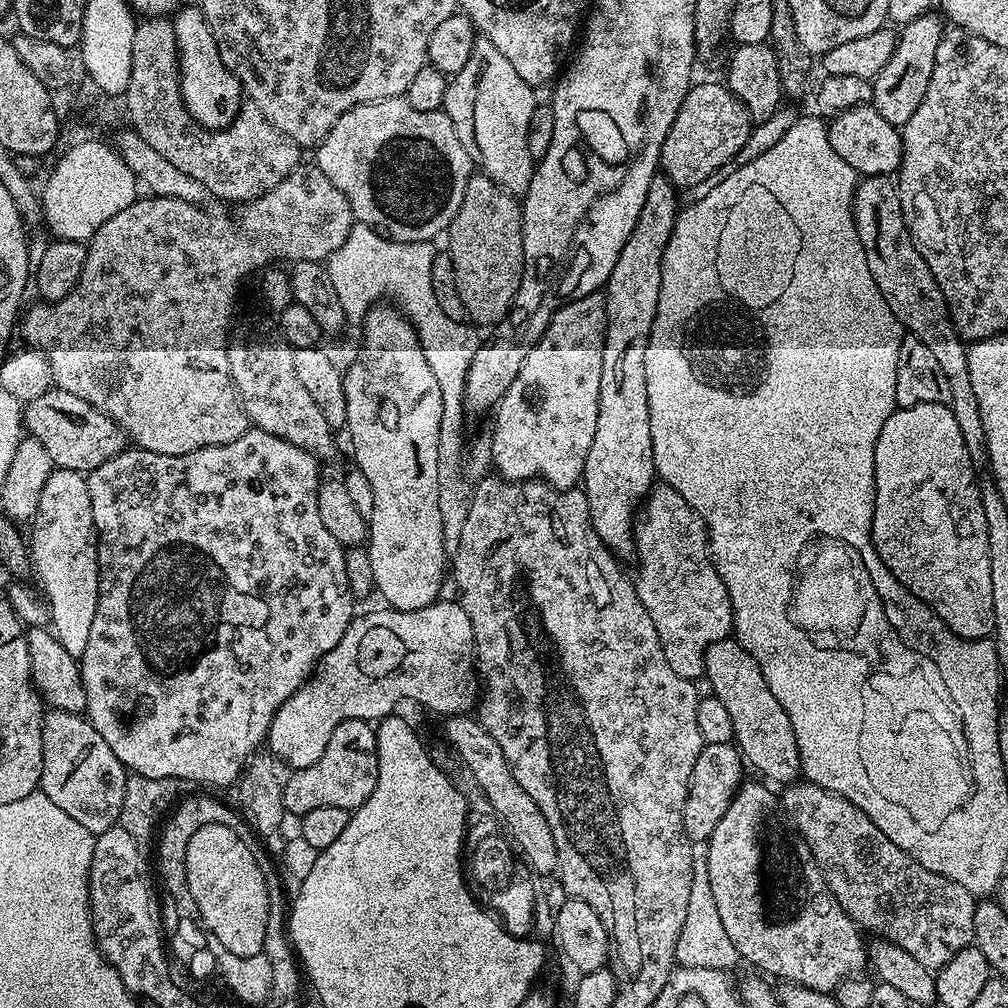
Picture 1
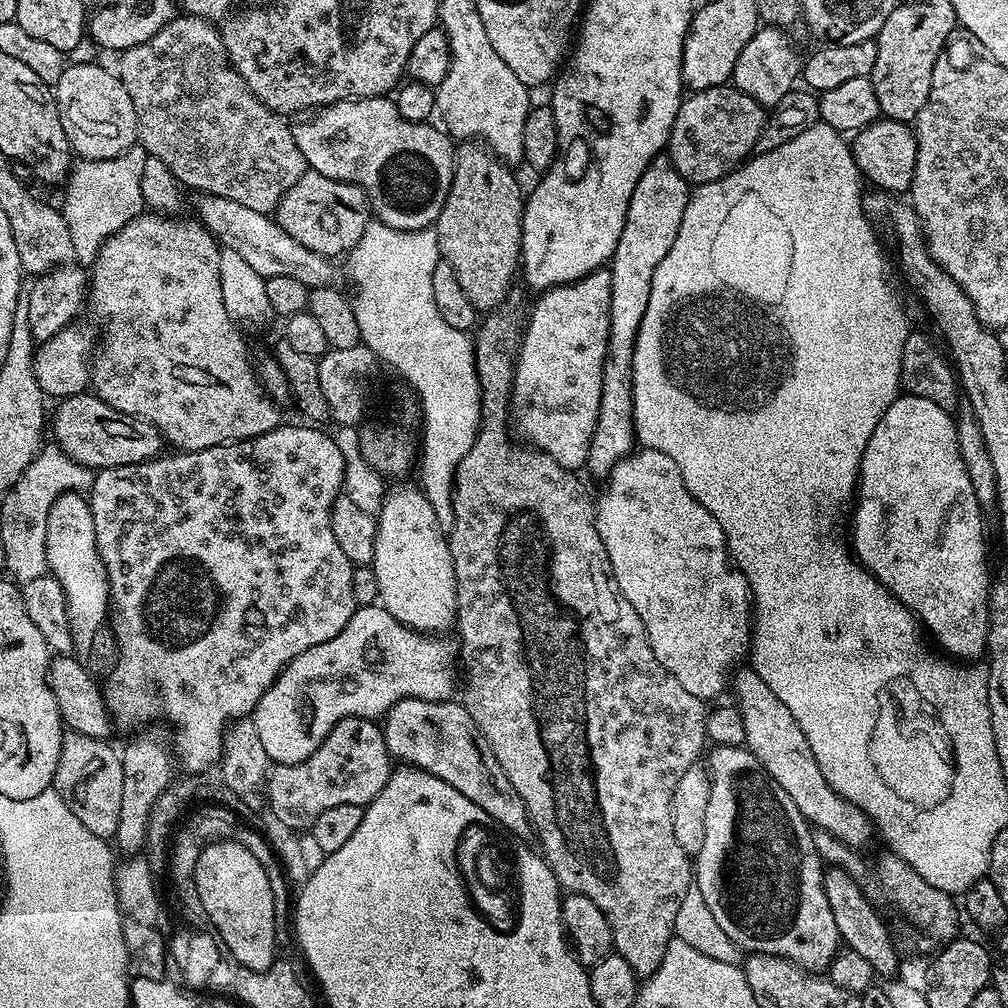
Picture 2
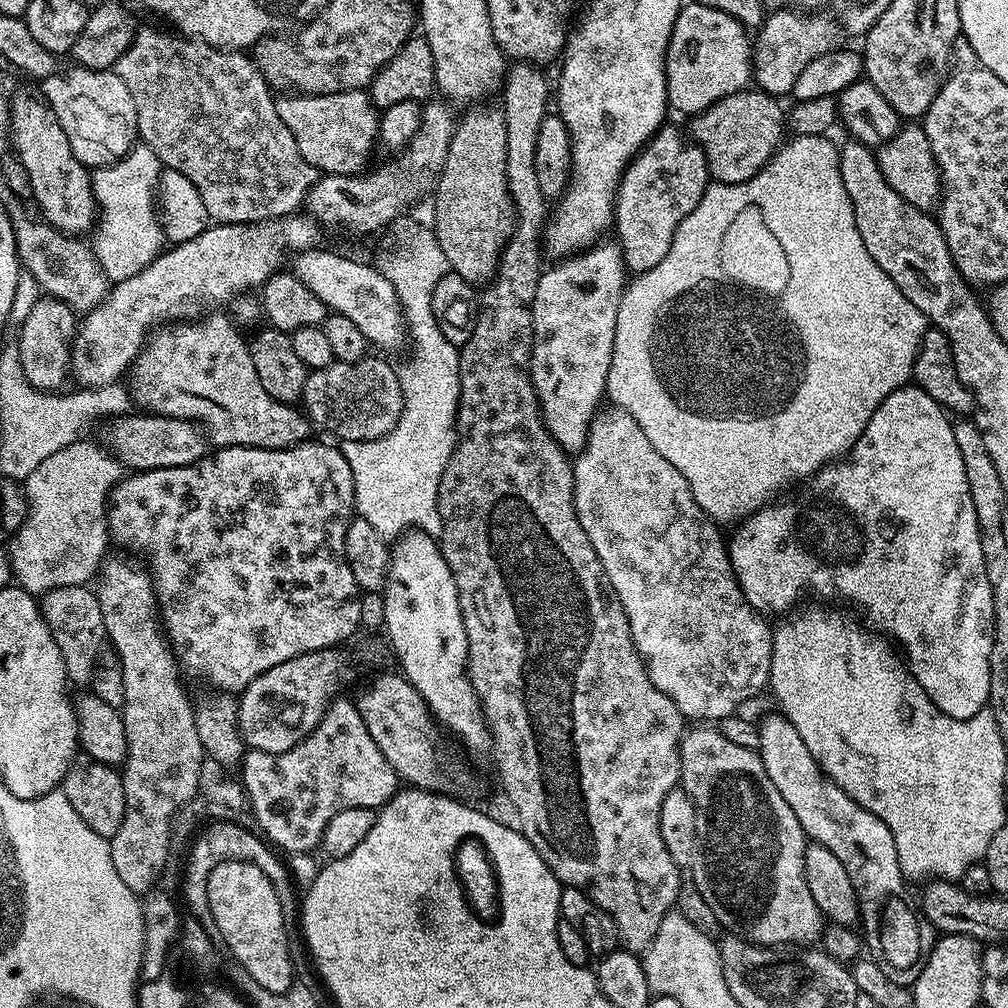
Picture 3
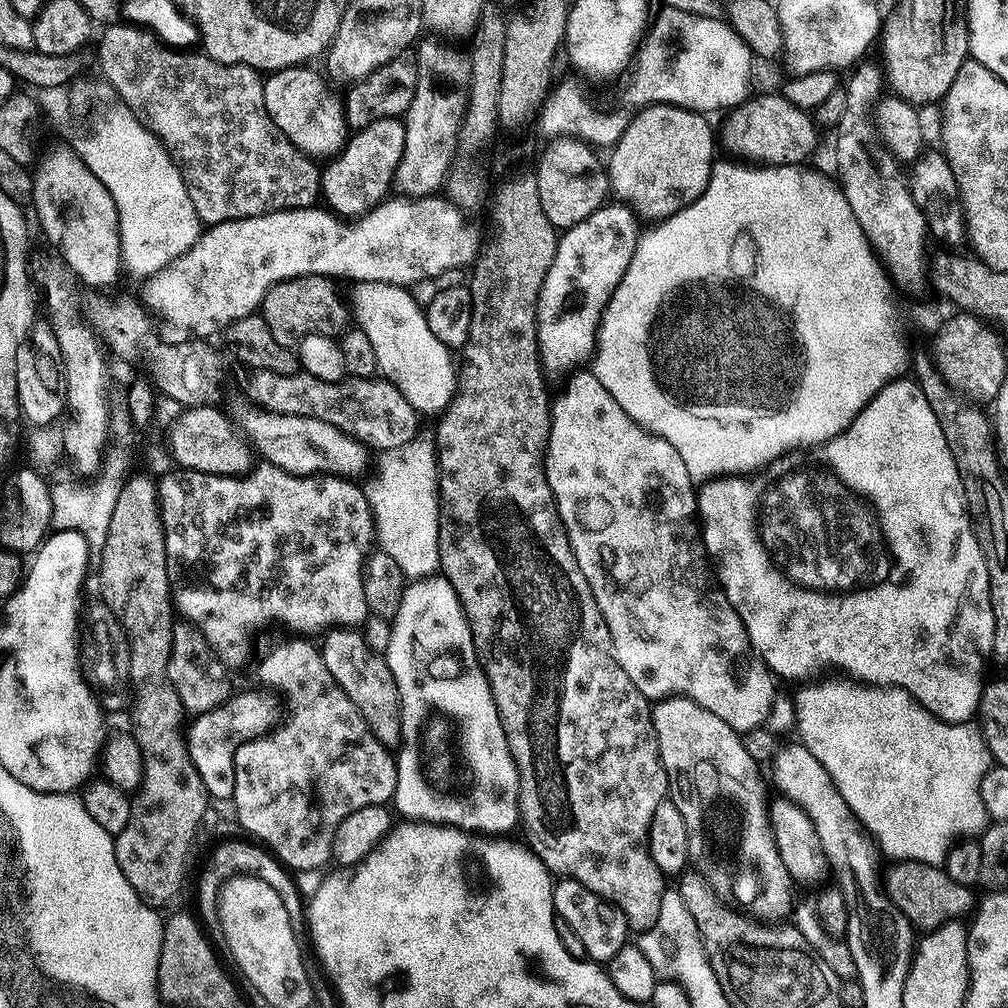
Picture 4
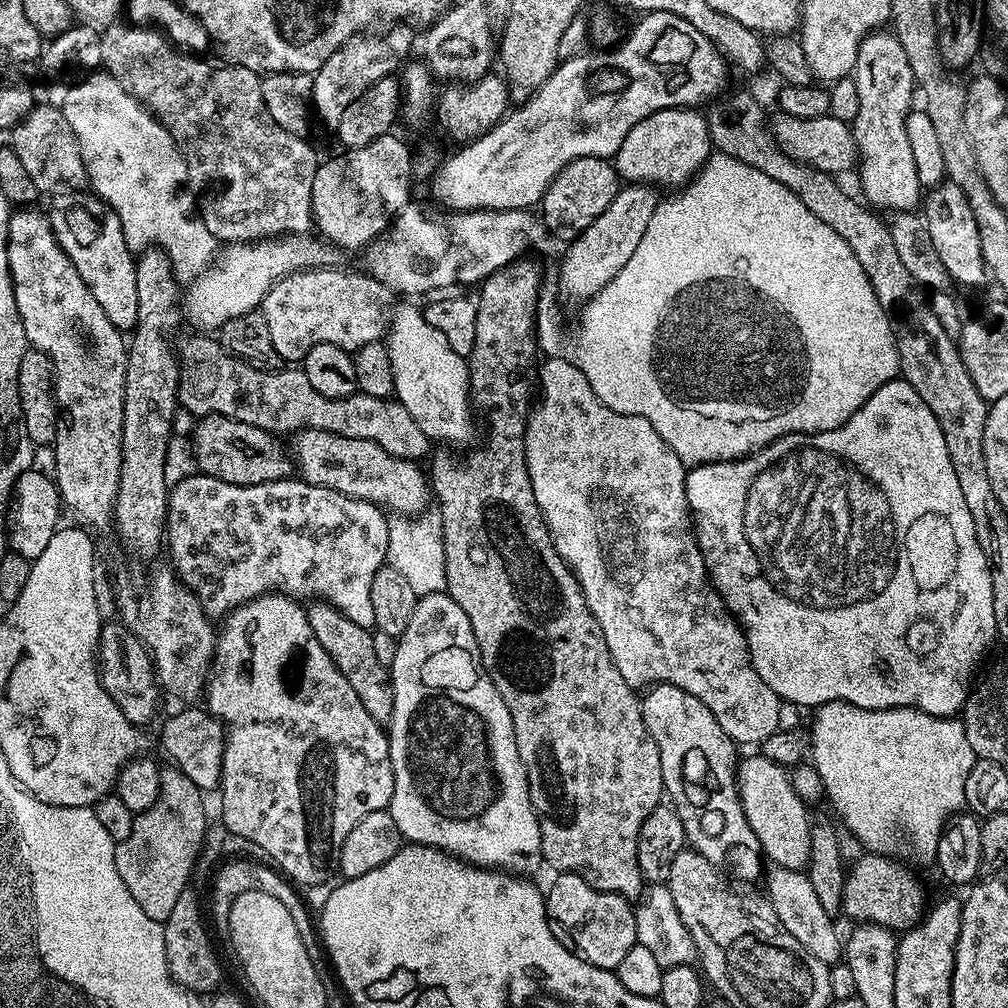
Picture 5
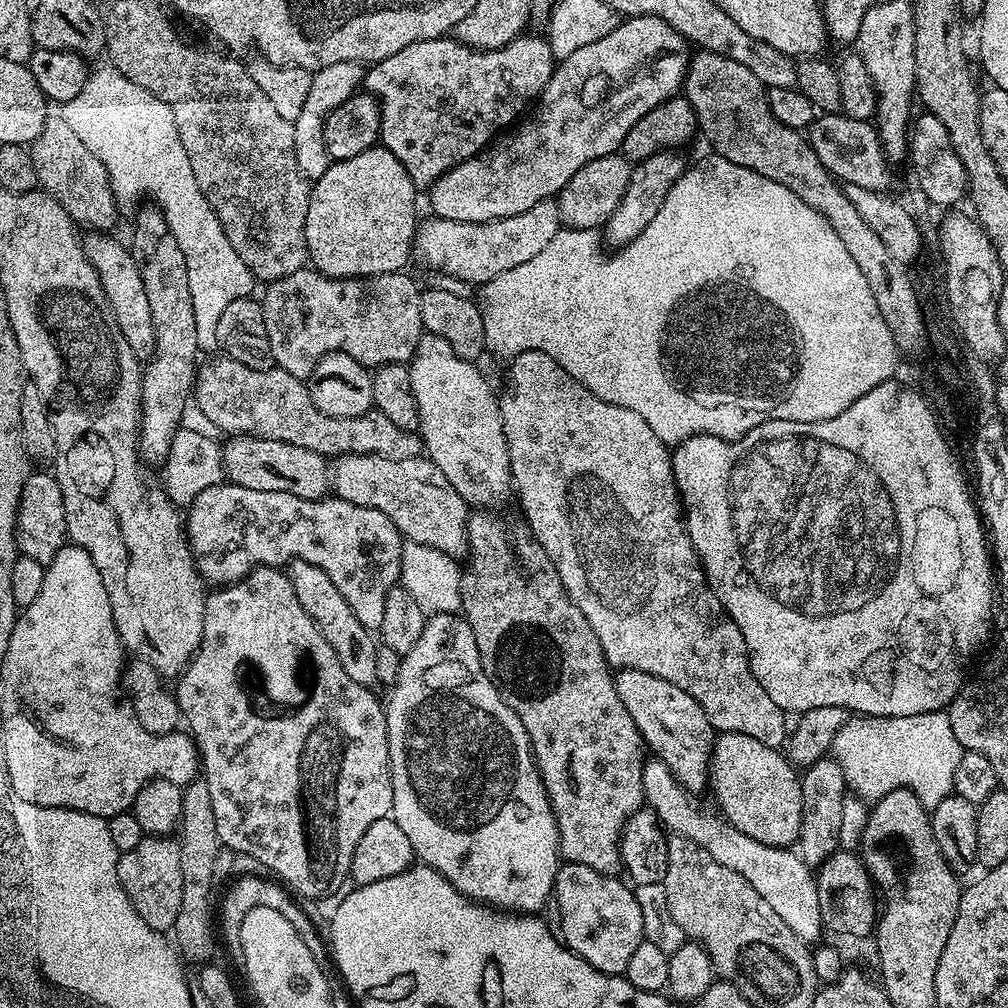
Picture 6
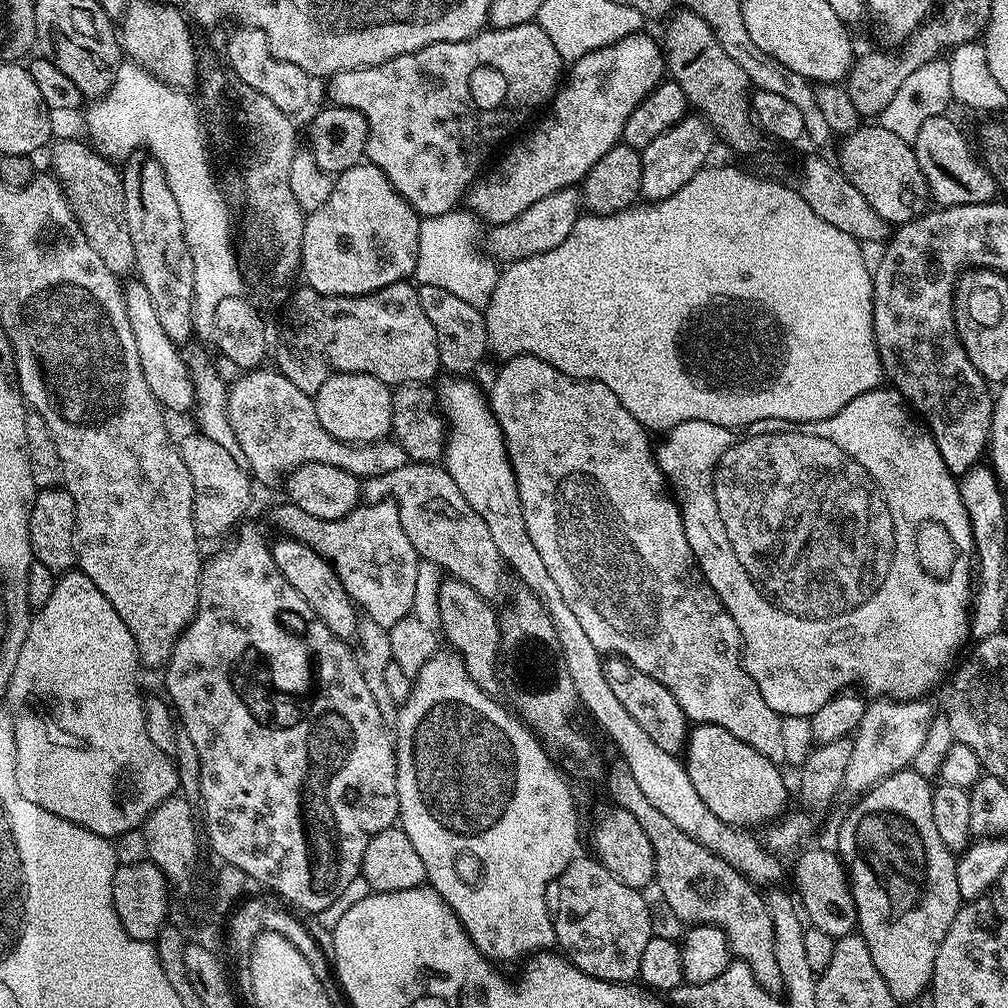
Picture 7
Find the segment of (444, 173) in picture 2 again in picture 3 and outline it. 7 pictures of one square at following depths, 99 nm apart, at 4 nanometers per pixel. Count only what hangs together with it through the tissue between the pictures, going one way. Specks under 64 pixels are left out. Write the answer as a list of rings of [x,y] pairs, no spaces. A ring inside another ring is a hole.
[[[367,91],[321,96],[284,94],[276,100],[276,109],[278,118],[282,118],[290,134],[294,134],[302,158],[317,173],[355,176],[369,167],[372,143],[375,145],[378,140],[378,112]]]

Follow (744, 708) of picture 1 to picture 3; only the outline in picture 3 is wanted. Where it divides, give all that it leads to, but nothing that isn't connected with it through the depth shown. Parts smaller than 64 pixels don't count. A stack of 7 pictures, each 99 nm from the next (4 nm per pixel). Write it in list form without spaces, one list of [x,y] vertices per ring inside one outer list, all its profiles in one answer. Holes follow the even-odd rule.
[[[783,714],[768,716],[759,721],[760,730],[760,761],[766,766],[766,774],[770,774],[770,782],[778,786],[778,794],[786,798],[790,810],[794,810],[794,818],[802,826],[805,837],[813,844],[826,846],[826,850],[837,856],[838,862],[846,866],[846,874],[850,874],[850,882],[854,882],[854,894],[860,903],[859,927],[862,929],[862,944],[867,955],[875,960],[876,965],[890,978],[892,984],[911,986],[916,983],[918,974],[922,974],[922,966],[932,953],[938,933],[931,927],[923,915],[908,901],[904,893],[906,877],[898,862],[898,850],[894,850],[894,834],[886,830],[886,822],[882,822],[870,810],[866,810],[854,798],[848,797],[833,780],[829,780],[820,768],[820,763],[810,754],[806,742],[802,742],[802,734],[794,730],[794,726]]]

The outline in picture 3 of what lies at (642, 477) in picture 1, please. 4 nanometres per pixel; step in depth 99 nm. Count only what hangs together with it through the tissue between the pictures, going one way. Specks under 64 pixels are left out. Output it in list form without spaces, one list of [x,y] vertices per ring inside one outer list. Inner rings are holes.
[[[660,127],[656,135],[644,145],[643,150],[628,163],[616,191],[614,232],[620,235],[618,243],[624,255],[624,267],[632,274],[639,274],[658,266],[658,262],[662,262],[662,258],[670,254],[670,246],[674,242],[678,226],[690,215],[694,206],[698,206],[702,194],[710,183],[704,151],[685,133],[684,137],[678,129],[668,127]]]

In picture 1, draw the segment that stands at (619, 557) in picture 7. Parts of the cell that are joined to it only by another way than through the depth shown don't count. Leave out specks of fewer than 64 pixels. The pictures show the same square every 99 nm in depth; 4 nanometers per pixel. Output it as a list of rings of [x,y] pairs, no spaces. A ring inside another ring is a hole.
[[[657,483],[646,497],[642,516],[643,512],[644,521],[641,524],[639,521],[634,532],[634,548],[637,553],[640,551],[641,572],[640,580],[635,581],[636,592],[654,622],[654,630],[658,630],[666,662],[670,662],[674,674],[682,674],[682,678],[695,681],[696,676],[704,676],[704,651],[714,642],[729,639],[733,635],[728,591],[708,551],[708,530],[686,498],[682,498],[682,494],[666,483]]]

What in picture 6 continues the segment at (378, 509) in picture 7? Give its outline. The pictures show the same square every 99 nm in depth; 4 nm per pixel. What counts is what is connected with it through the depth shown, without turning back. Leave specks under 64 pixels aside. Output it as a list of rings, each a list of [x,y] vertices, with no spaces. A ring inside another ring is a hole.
[[[221,482],[210,486],[206,490],[202,490],[202,494],[198,494],[198,498],[194,498],[194,502],[187,505],[186,535],[192,555],[196,557],[196,569],[200,571],[200,579],[209,585],[236,584],[243,576],[250,575],[257,566],[283,569],[291,564],[293,560],[310,562],[314,566],[318,566],[318,570],[326,572],[330,582],[334,582],[334,586],[338,586],[338,591],[342,593],[342,598],[346,598],[346,602],[350,602],[350,610],[354,610],[358,622],[362,622],[362,626],[366,626],[370,630],[379,630],[382,626],[382,614],[386,614],[388,592],[391,588],[397,587],[400,578],[400,559],[404,549],[401,534],[394,526],[394,522],[390,518],[386,518],[386,514],[382,514],[378,510],[370,510],[366,506],[354,506],[354,502],[346,502],[339,498],[307,500],[306,498],[298,498],[298,494],[282,494],[278,490],[246,490],[246,486],[238,486],[231,482]]]

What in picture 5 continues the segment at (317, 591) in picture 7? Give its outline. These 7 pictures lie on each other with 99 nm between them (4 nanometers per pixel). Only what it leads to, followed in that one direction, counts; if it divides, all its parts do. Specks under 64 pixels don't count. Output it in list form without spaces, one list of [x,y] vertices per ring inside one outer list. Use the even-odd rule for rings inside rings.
[[[312,602],[307,605],[308,626],[312,636],[330,654],[334,666],[342,670],[342,678],[350,682],[354,694],[366,706],[370,718],[377,720],[381,726],[387,725],[392,718],[392,681],[387,667],[379,664],[377,655],[374,654],[373,633],[367,628],[350,622],[350,618],[340,615],[337,608],[327,602]]]

